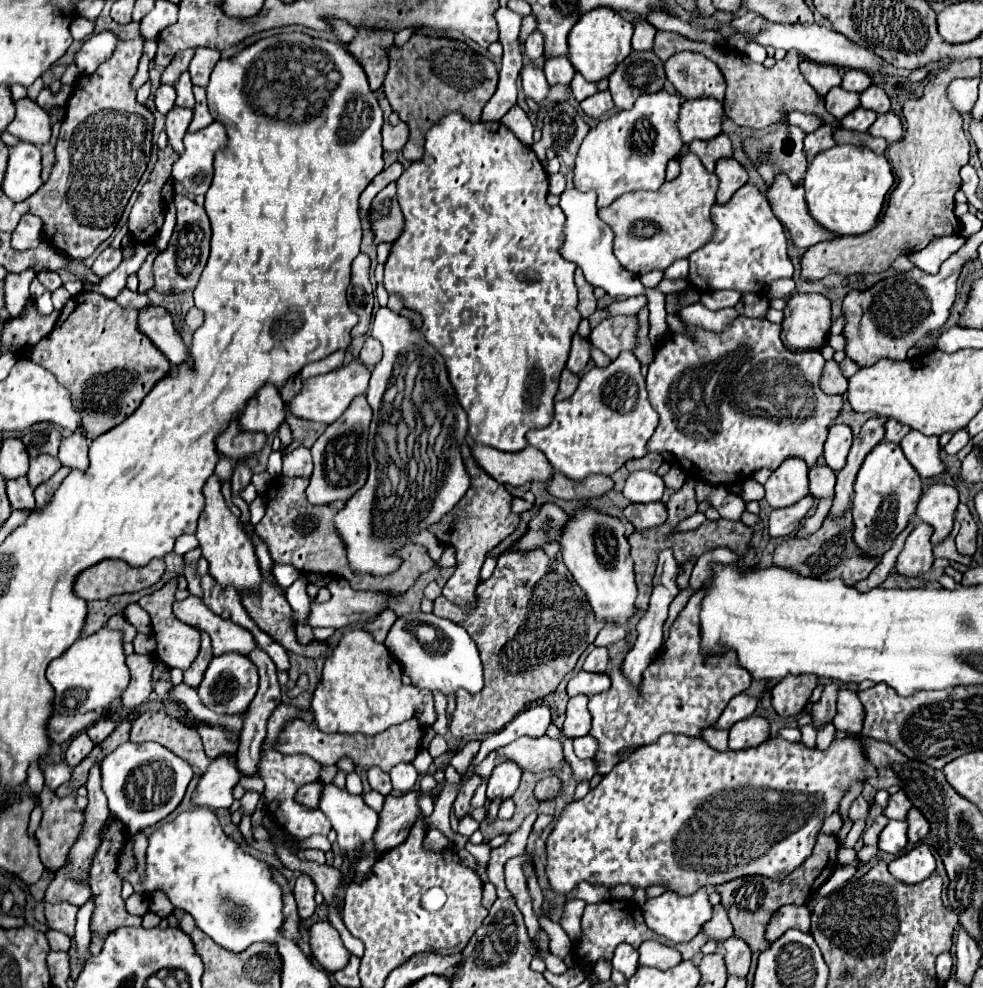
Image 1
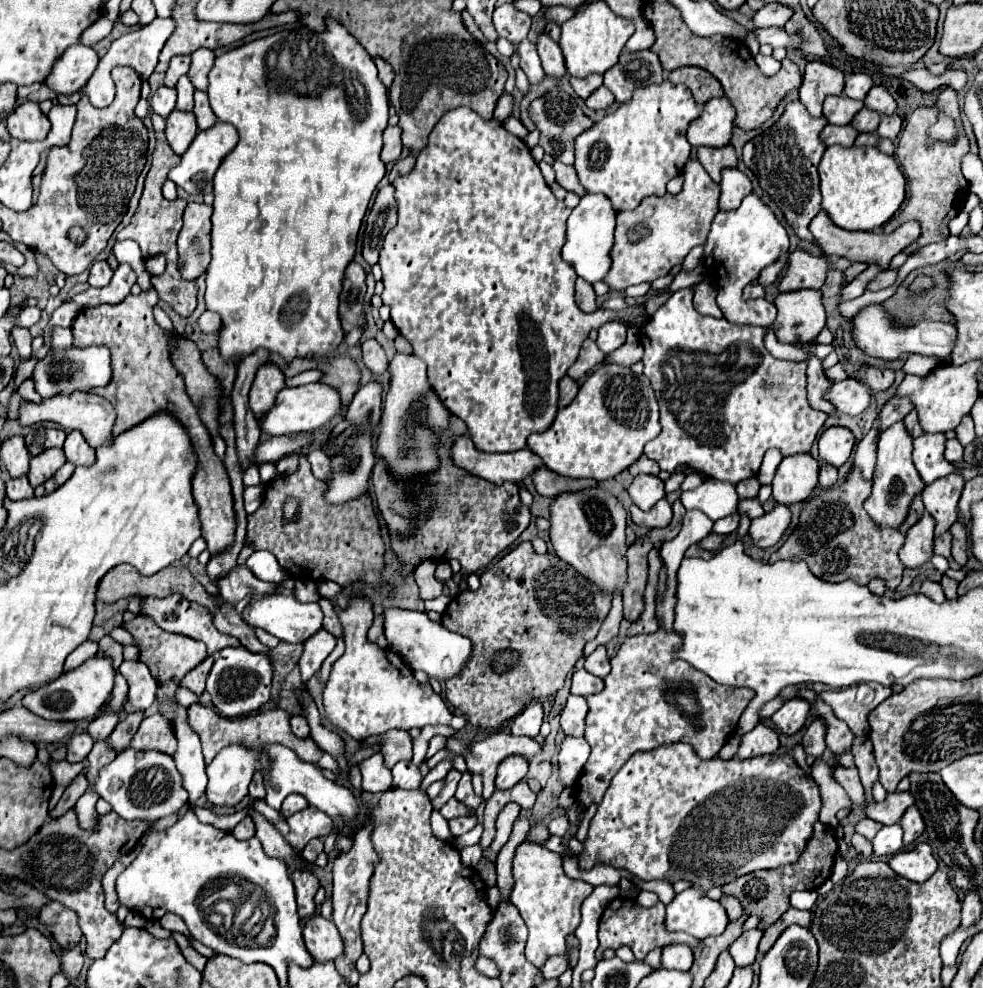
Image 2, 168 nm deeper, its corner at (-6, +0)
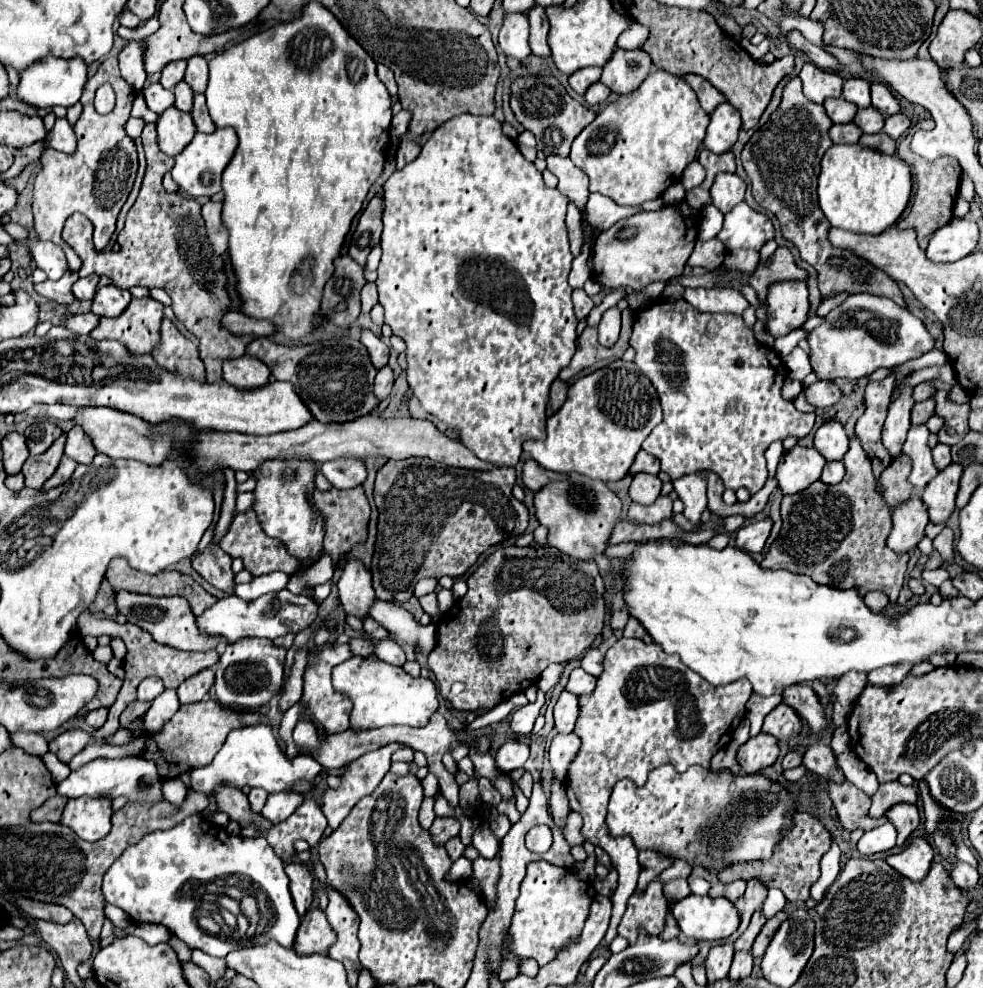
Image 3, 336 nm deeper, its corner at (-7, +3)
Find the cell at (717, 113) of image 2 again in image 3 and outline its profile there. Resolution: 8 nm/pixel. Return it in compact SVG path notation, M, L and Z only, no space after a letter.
M721 103L713 113L711 113L711 123L707 127L705 135L705 147L713 153L727 153L737 141L737 133L741 129L741 115L739 111L729 105Z

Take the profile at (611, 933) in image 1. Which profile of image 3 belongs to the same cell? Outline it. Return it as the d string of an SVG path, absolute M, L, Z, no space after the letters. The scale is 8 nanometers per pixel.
M655 877L645 891L635 891L629 897L627 911L619 923L619 935L625 937L629 943L635 943L639 927L645 927L649 935L659 935L665 927L665 915L669 901L661 891L663 883Z

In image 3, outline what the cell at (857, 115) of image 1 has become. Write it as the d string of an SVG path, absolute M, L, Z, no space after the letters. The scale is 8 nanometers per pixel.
M867 107L867 109L859 109L857 115L855 115L855 121L853 121L863 133L879 133L883 129L883 123L885 123L885 117L873 109L873 107Z

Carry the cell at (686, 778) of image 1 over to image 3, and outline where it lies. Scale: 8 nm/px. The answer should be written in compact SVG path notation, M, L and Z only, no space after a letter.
M661 765L649 773L647 785L637 787L631 781L619 781L609 799L607 827L613 837L631 835L639 849L653 849L673 859L685 859L689 865L703 865L711 871L719 871L731 863L755 861L771 857L775 843L791 827L791 821L783 815L793 807L789 791L779 783L755 775L731 775L729 771L713 773L699 765L689 767L685 773L677 773L673 765Z

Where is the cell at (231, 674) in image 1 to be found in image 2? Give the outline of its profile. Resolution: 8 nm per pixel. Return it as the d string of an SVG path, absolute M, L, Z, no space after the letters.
M244 646L224 648L220 650L208 674L206 690L212 694L212 704L222 716L236 718L260 710L270 700L270 680L272 680L272 666L268 656L252 654Z

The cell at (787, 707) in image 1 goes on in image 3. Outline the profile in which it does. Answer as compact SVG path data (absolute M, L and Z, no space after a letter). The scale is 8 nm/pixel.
M785 703L777 705L767 717L765 717L765 723L763 723L763 733L769 733L773 735L775 739L795 739L801 731L801 719L799 715L787 707Z

